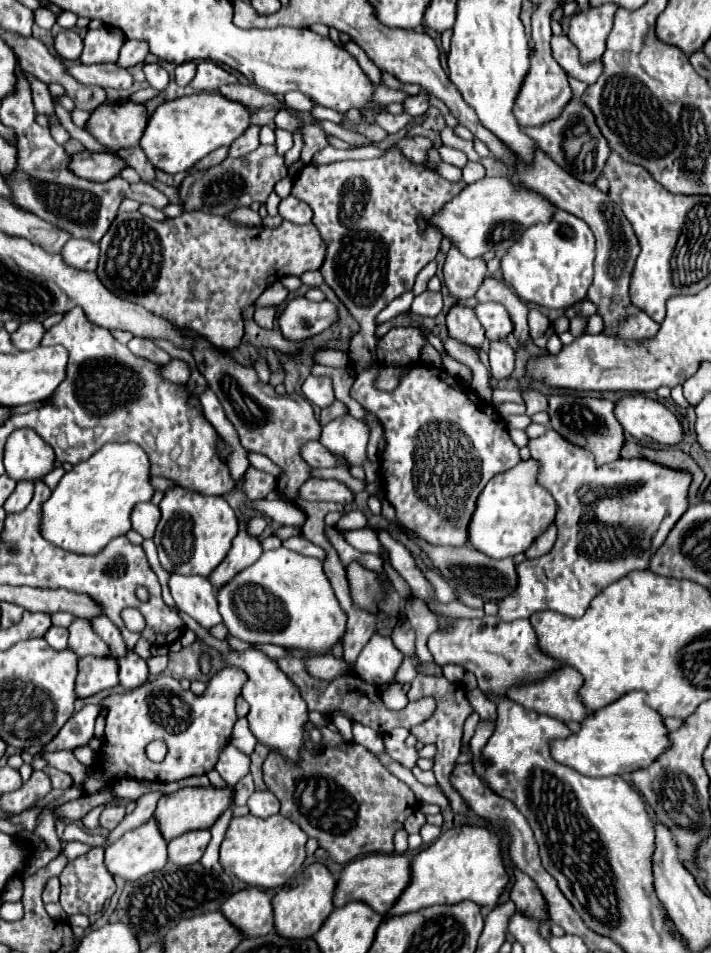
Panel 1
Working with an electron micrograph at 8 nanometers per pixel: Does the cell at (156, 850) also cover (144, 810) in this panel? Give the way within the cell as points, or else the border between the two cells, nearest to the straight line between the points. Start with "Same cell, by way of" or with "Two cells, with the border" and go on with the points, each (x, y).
Two cells, with the border (105, 846), (111, 845), (125, 832), (137, 829), (147, 820), (153, 818)

